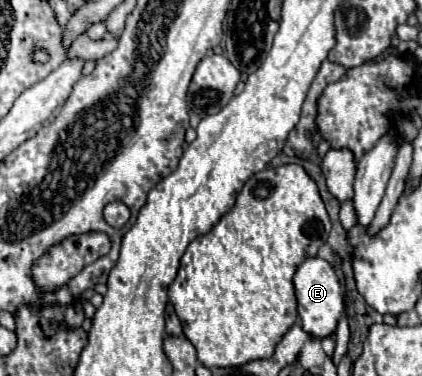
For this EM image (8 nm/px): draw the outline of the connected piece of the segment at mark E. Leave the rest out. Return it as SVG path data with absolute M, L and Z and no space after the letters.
M309 257L299 265L299 269L293 277L293 285L295 285L295 297L297 297L297 313L303 321L303 329L309 335L315 335L319 339L331 335L345 309L339 277L337 277L333 265L321 257Z

